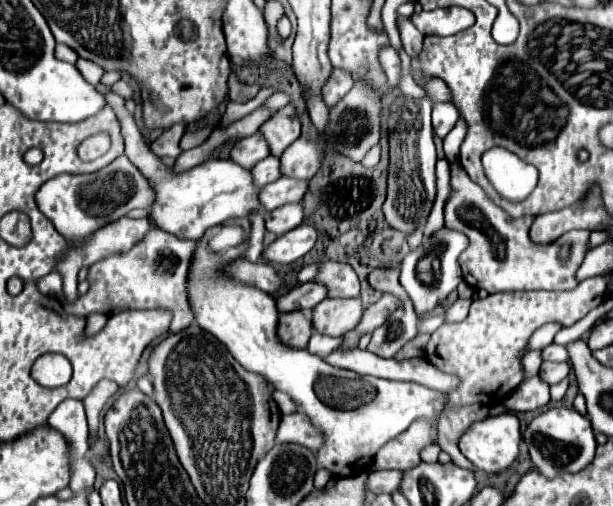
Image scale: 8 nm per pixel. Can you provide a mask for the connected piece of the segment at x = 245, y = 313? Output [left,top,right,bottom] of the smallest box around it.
[187,219,447,477]

